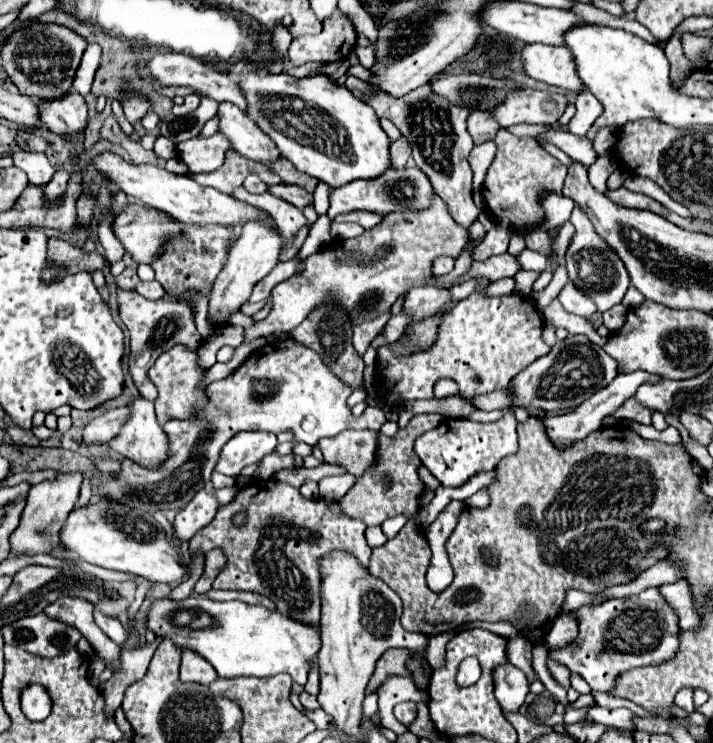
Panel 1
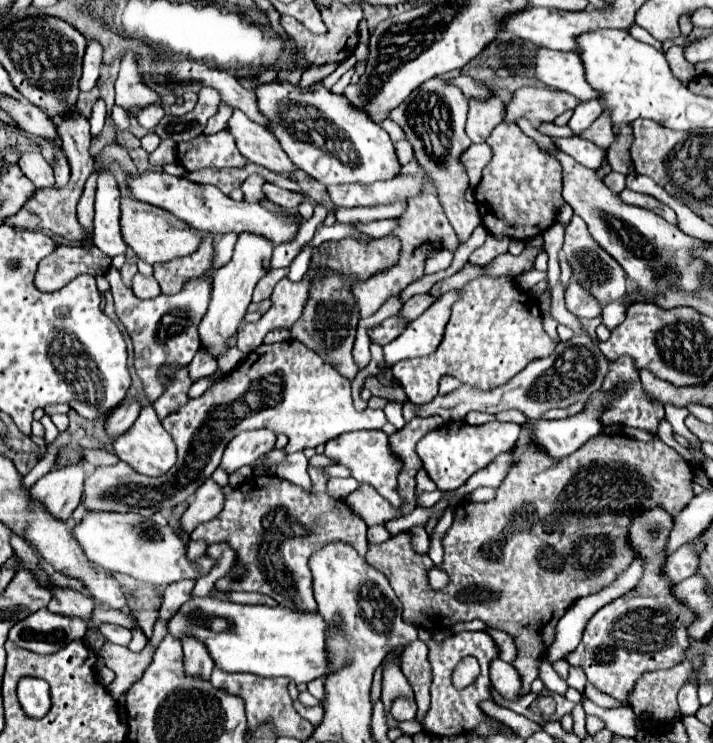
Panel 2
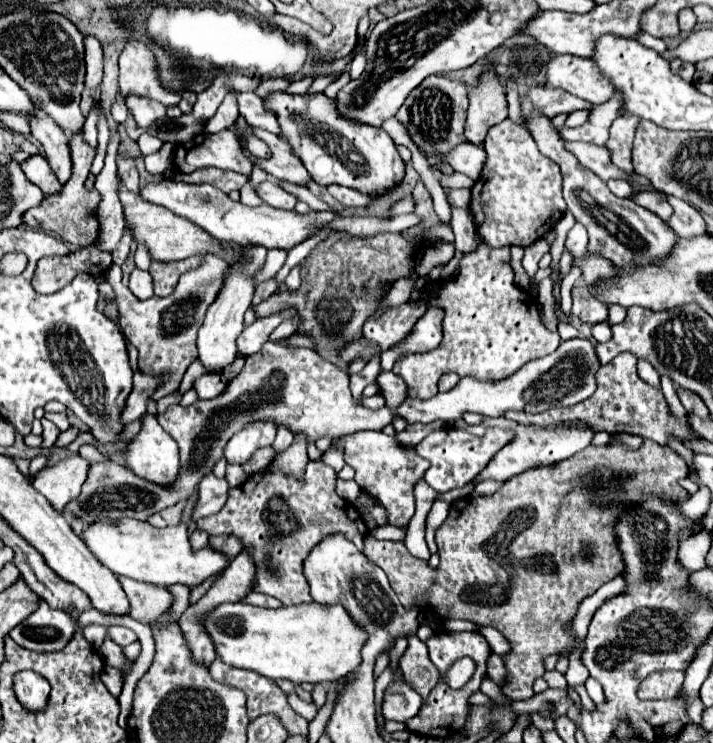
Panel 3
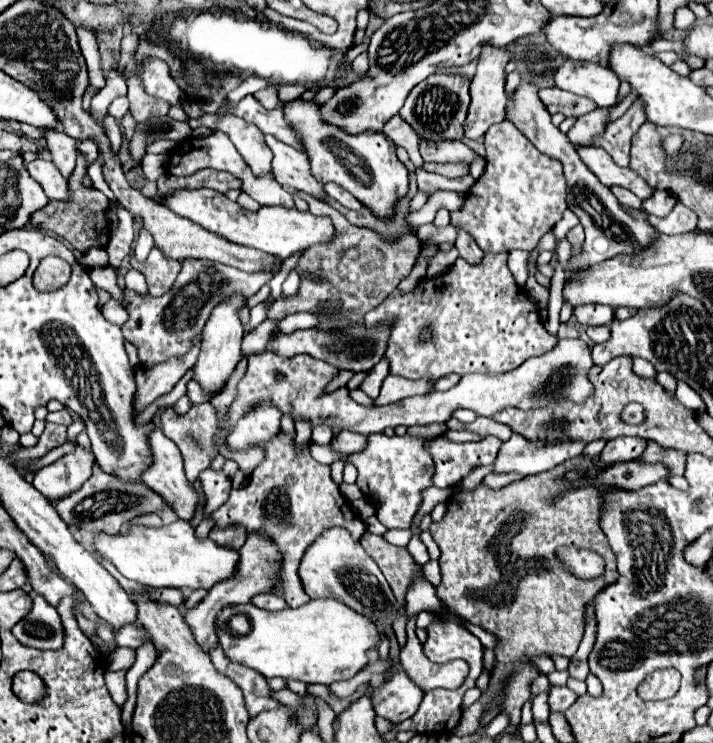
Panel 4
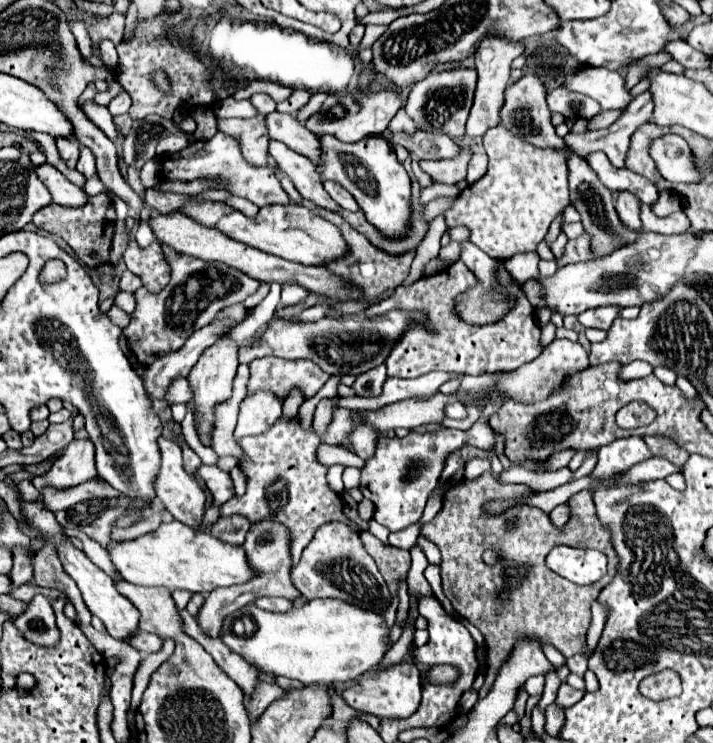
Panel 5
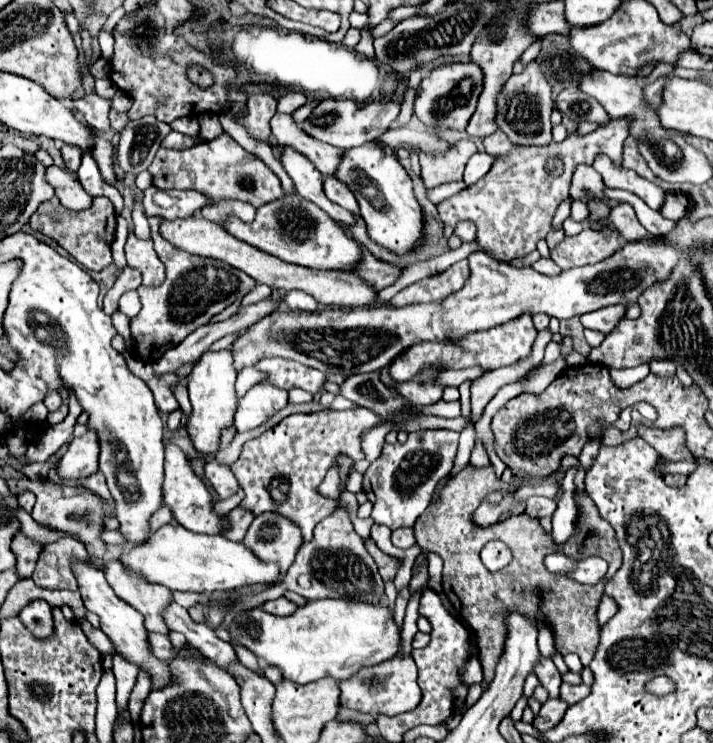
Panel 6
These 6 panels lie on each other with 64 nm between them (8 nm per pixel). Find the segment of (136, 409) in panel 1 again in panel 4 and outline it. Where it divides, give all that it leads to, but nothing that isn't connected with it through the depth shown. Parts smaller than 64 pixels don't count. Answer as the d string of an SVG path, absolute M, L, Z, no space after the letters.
M156 428L152 434L150 434L150 446L152 446L152 454L154 454L154 462L150 466L150 470L144 474L144 484L154 490L156 494L160 494L166 504L178 514L178 518L190 522L194 512L196 512L196 506L198 506L198 492L196 488L188 482L186 474L184 474L184 468L182 468L182 456L178 452L178 446L164 436L164 432L160 428Z

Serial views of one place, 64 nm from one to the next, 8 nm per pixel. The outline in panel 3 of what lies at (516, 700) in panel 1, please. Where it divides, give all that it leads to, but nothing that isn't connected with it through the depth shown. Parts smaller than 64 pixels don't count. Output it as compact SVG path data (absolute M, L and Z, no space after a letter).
M490 654L488 658L488 676L496 682L496 684L502 684L502 680L506 680L506 668L502 664L502 658L498 654Z

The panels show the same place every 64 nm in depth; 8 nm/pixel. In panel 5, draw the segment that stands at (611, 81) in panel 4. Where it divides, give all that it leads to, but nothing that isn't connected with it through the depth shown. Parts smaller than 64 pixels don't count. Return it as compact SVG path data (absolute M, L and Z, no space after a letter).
M586 66L574 76L566 76L566 88L594 98L604 110L624 110L634 100L620 72Z

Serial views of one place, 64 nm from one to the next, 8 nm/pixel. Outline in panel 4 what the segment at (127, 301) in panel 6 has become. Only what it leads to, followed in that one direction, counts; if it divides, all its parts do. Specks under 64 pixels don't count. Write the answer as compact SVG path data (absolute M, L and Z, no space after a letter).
M112 265L93 268L89 271L89 276L97 288L107 290L118 304L124 306L124 292L116 283L117 278Z

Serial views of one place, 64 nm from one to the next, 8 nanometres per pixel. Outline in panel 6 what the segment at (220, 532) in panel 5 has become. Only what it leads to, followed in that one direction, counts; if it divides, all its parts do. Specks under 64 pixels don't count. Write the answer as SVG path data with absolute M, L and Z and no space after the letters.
M238 506L238 508L234 508L234 510L228 514L228 520L230 520L230 530L226 530L224 536L226 536L228 540L242 542L248 526L250 526L252 520L254 520L254 514L252 514L250 510Z

